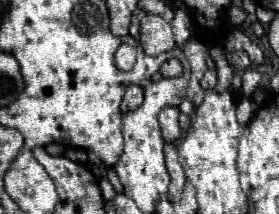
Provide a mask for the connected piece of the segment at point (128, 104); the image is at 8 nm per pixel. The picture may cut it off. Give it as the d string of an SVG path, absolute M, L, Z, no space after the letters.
M129 86L129 88L125 90L123 102L125 102L125 108L127 108L127 110L139 108L139 104L143 102L143 88L141 88L141 86Z

